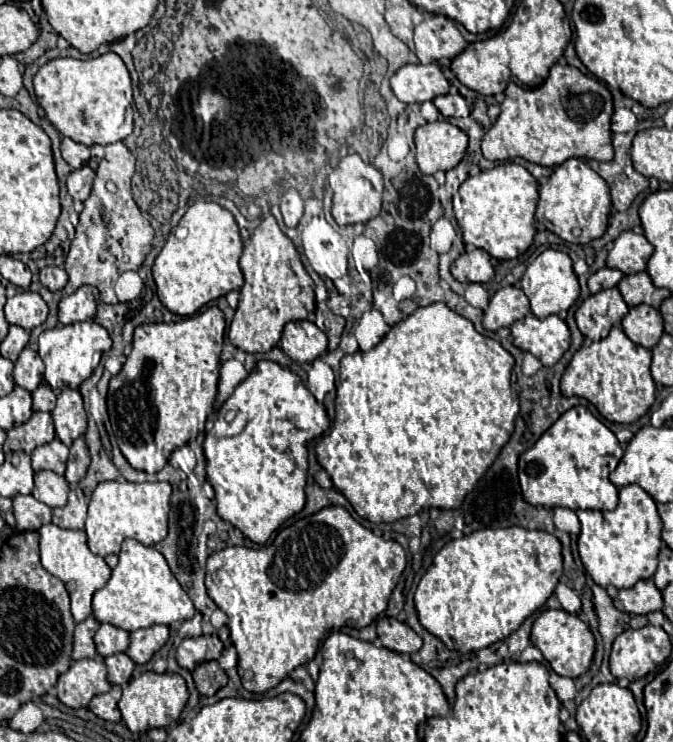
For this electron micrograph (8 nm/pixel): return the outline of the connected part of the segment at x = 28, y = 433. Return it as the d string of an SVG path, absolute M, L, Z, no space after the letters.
M35 412L25 424L7 430L7 440L3 444L5 452L25 450L31 454L37 446L47 444L55 438L55 428L49 412Z

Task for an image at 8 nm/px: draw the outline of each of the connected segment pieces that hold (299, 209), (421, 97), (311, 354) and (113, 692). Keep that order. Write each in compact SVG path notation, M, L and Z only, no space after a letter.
M287 190L281 200L279 200L279 206L281 206L281 214L283 214L283 220L287 226L297 226L301 216L303 216L303 206L305 206L305 200L301 198L301 194L297 190Z
M407 64L393 74L391 90L405 104L421 104L447 94L449 80L437 64Z
M309 320L289 322L281 336L281 350L297 364L309 364L327 350L327 336Z
M113 686L109 692L95 696L95 698L89 702L89 710L91 710L93 714L97 714L99 718L103 718L103 720L119 722L119 720L121 720L121 712L119 712L119 708L117 708L119 698L121 698L121 688L119 688L119 686Z

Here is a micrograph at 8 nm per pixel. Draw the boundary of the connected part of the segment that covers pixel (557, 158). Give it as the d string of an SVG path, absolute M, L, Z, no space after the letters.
M555 64L551 76L535 90L523 90L513 82L507 86L501 114L485 134L481 150L489 160L519 156L541 166L557 166L569 158L611 160L611 116L613 96L603 82L583 74L575 66Z

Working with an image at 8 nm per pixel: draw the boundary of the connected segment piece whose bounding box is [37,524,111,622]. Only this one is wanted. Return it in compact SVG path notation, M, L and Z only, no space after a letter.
M47 524L47 526L41 526L37 532L39 532L43 568L65 584L65 588L71 596L71 614L73 614L75 622L83 622L93 612L91 598L99 588L105 586L105 582L111 576L111 568L107 566L107 562L101 556L97 556L89 550L85 530L65 530L55 524Z

